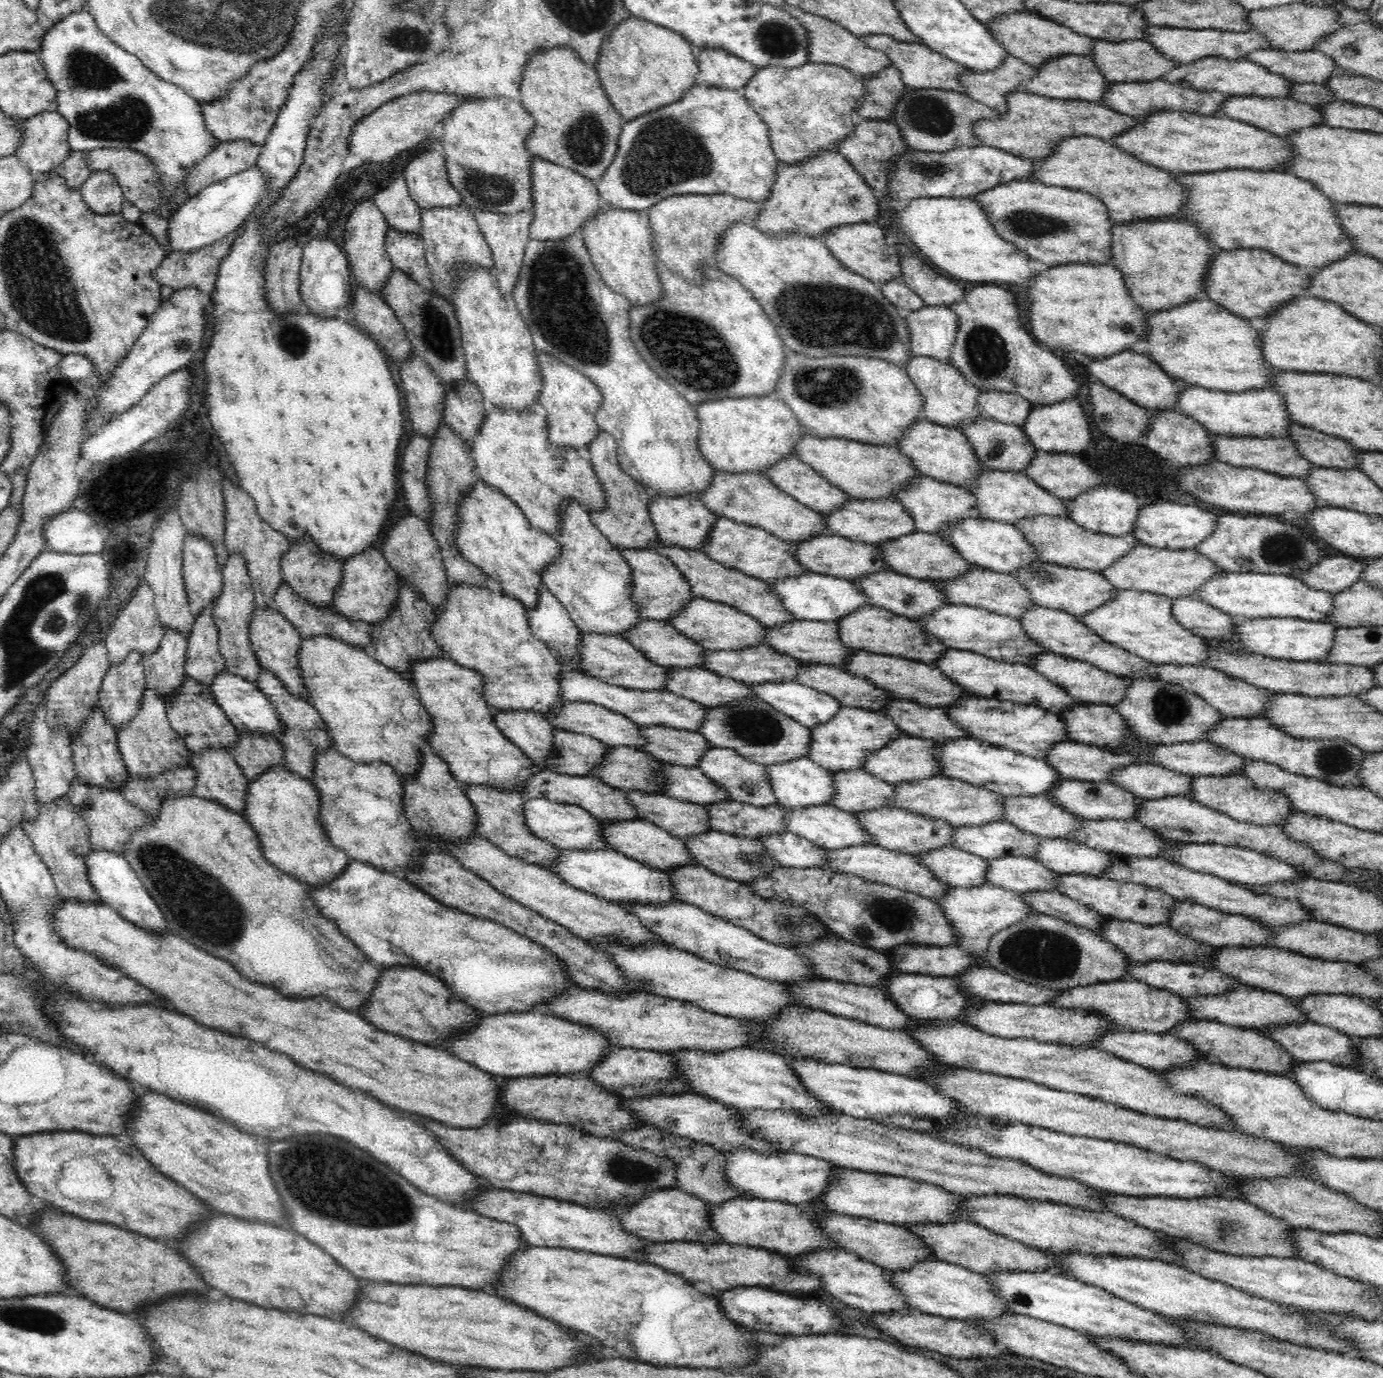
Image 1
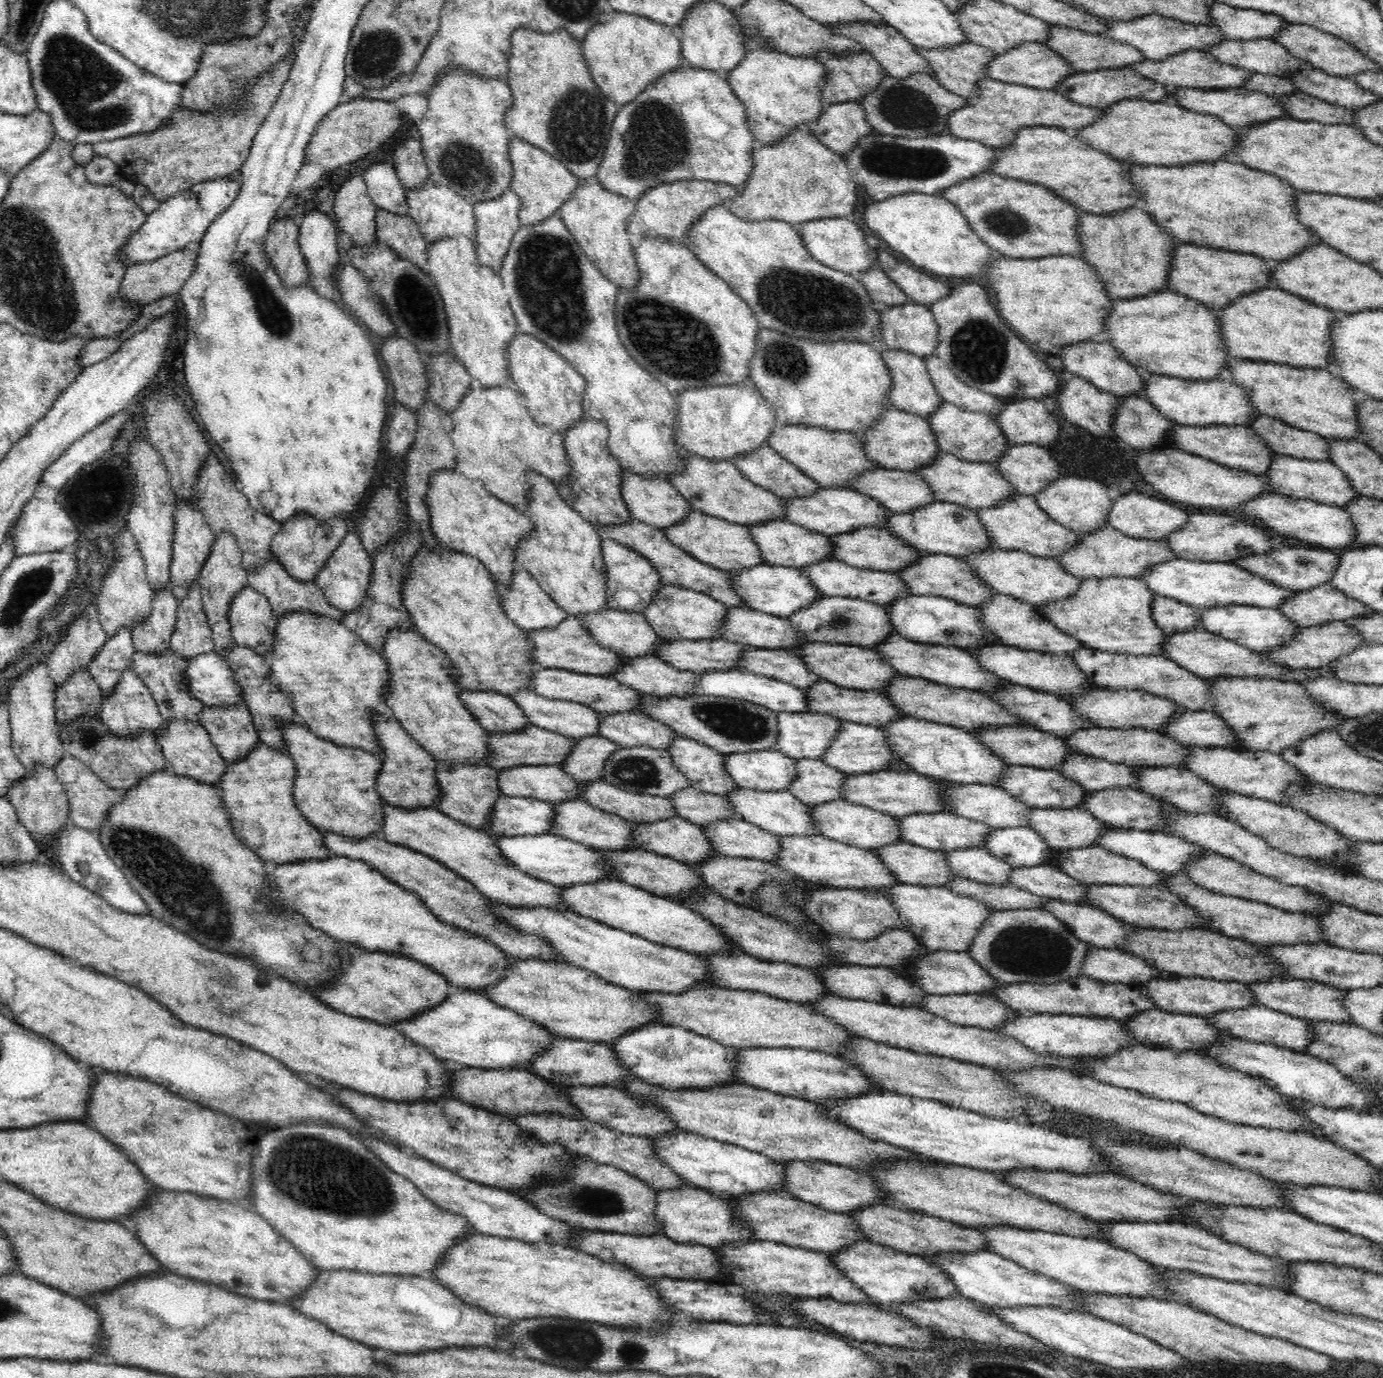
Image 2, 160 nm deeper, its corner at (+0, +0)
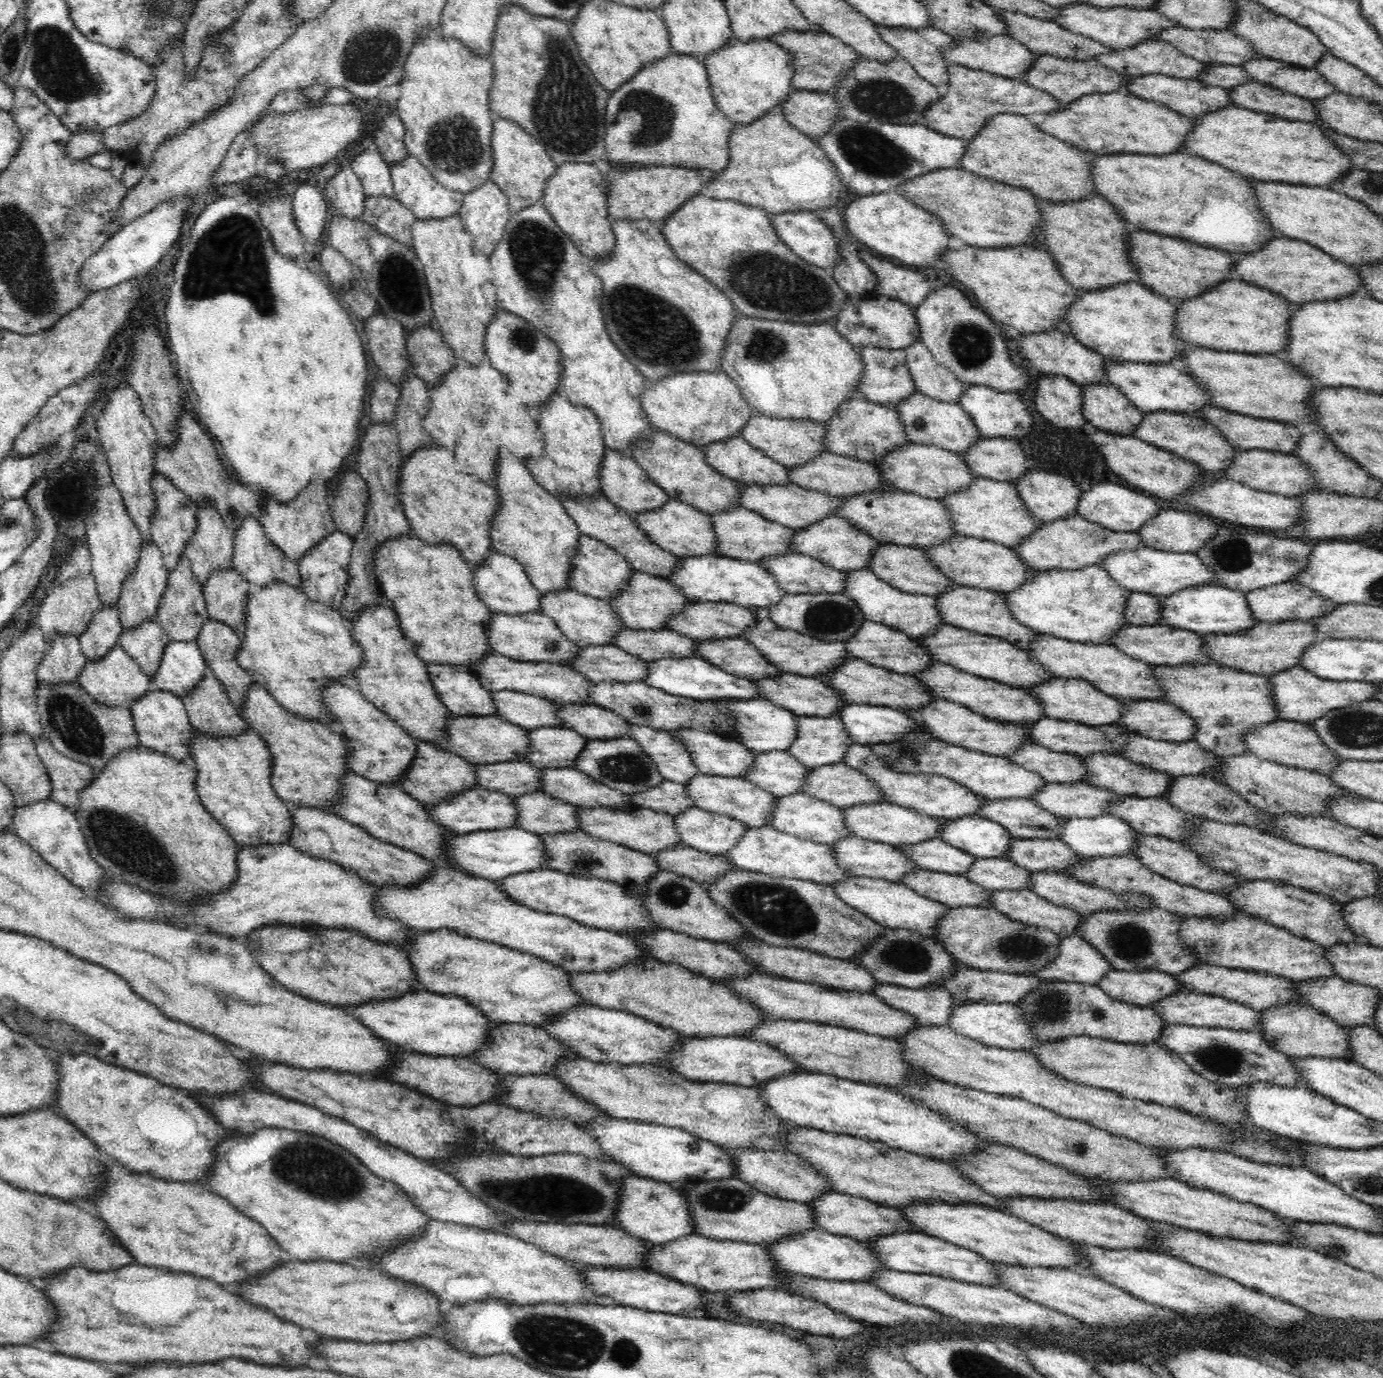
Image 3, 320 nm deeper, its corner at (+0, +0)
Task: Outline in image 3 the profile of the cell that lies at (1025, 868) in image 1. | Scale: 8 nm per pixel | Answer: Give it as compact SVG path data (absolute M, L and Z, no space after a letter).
M940 838L926 840L914 846L901 846L902 853L920 869L946 874L963 875L972 868L976 858L950 846Z

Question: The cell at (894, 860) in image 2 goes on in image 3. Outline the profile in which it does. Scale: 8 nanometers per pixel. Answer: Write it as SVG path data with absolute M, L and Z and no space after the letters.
M847 836L838 839L836 844L832 844L832 851L836 853L838 865L848 873L848 875L878 878L889 882L899 882L900 878L904 878L910 872L918 872L920 866L914 865L900 847L894 845L883 844L882 842L870 841L859 836Z

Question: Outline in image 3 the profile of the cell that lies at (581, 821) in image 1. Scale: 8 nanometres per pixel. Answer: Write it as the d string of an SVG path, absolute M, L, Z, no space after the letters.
M470 787L456 793L449 799L442 799L433 805L425 805L429 817L440 826L454 833L473 833L479 830L492 830L517 826L517 810L511 796L482 787Z

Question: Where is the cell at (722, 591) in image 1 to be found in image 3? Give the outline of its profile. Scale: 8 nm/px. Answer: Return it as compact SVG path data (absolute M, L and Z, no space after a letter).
M592 496L588 500L585 498L559 498L559 500L574 524L581 530L582 535L597 538L606 546L618 551L630 563L634 571L660 578L666 578L673 573L679 561L677 560L678 556L654 544L647 533L638 527L638 523L634 523L631 514L617 508L605 496Z

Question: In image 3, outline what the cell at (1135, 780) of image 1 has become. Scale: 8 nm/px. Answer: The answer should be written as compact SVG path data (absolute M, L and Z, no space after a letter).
M1022 743L1007 759L1047 782L1085 782L1087 779L1087 768L1079 755L1054 752L1034 743Z

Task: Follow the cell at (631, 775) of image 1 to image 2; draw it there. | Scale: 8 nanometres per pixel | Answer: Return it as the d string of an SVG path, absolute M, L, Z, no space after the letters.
M598 735L577 739L561 764L562 770L580 783L603 780L603 764L620 746Z

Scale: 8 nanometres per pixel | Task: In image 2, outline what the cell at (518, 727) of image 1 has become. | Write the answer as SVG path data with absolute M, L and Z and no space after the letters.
M459 688L459 697L464 706L473 714L473 717L488 731L494 733L518 732L526 725L532 725L529 718L526 718L521 708L514 702L511 696L486 690L468 690Z

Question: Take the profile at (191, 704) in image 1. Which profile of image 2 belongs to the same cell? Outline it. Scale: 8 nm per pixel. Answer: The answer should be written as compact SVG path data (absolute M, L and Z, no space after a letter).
M164 649L159 653L146 653L146 651L136 651L133 656L133 669L138 676L144 681L146 687L151 690L159 713L164 720L190 719L190 721L198 721L198 713L205 709L206 704L202 704L199 700L190 696L187 689L187 678L185 670L187 660L180 657L172 649Z

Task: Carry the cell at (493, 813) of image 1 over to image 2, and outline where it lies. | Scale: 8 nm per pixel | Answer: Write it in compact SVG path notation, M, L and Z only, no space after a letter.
M446 761L435 763L437 787L441 790L435 808L464 825L487 832L492 822L493 806L497 798L502 796L498 786L498 770L484 764L454 764Z

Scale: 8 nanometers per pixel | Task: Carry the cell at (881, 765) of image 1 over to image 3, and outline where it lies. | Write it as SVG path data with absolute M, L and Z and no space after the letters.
M836 716L794 718L797 735L785 751L810 769L843 762L848 747L855 744Z

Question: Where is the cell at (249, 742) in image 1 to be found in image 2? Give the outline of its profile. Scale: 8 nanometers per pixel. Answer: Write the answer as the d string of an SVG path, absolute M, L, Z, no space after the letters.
M234 703L229 707L206 705L197 715L201 725L209 732L212 744L228 762L239 761L261 741L245 703Z

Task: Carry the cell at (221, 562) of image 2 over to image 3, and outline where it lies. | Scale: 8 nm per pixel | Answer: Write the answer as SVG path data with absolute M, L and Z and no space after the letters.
M209 501L197 508L197 529L185 544L184 554L201 586L216 569L232 569L233 534Z

